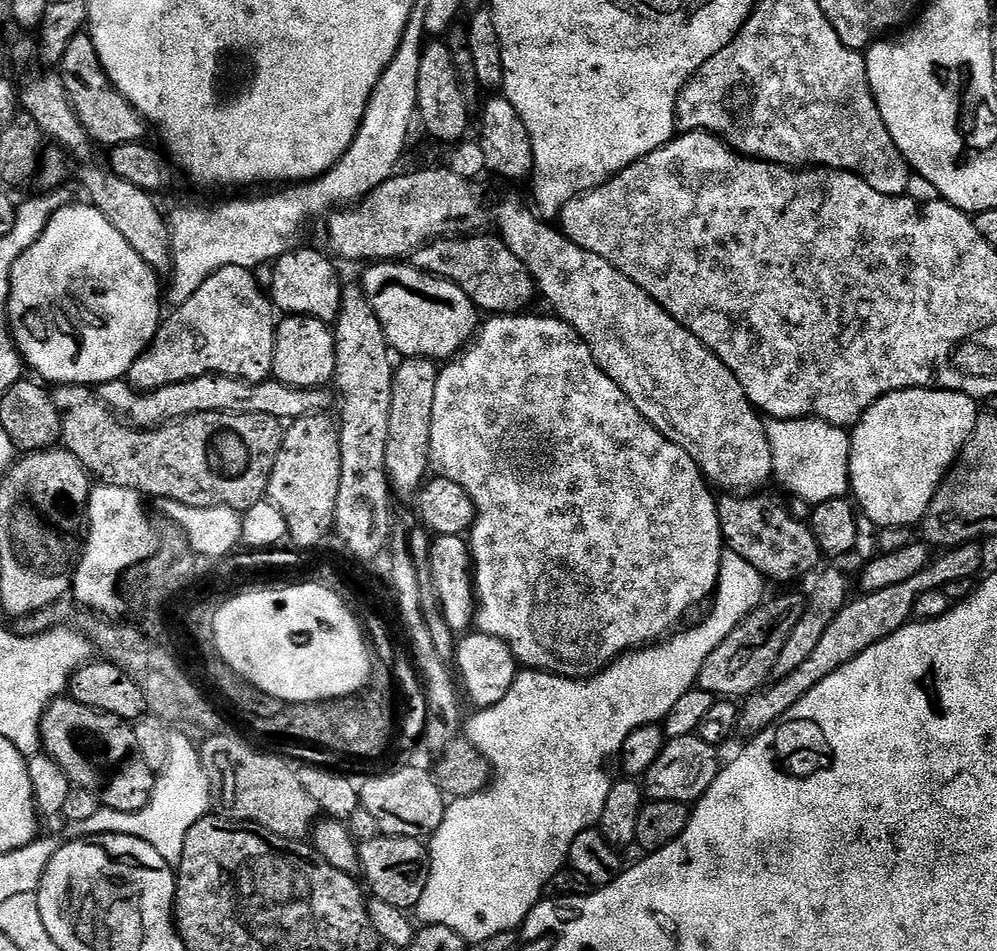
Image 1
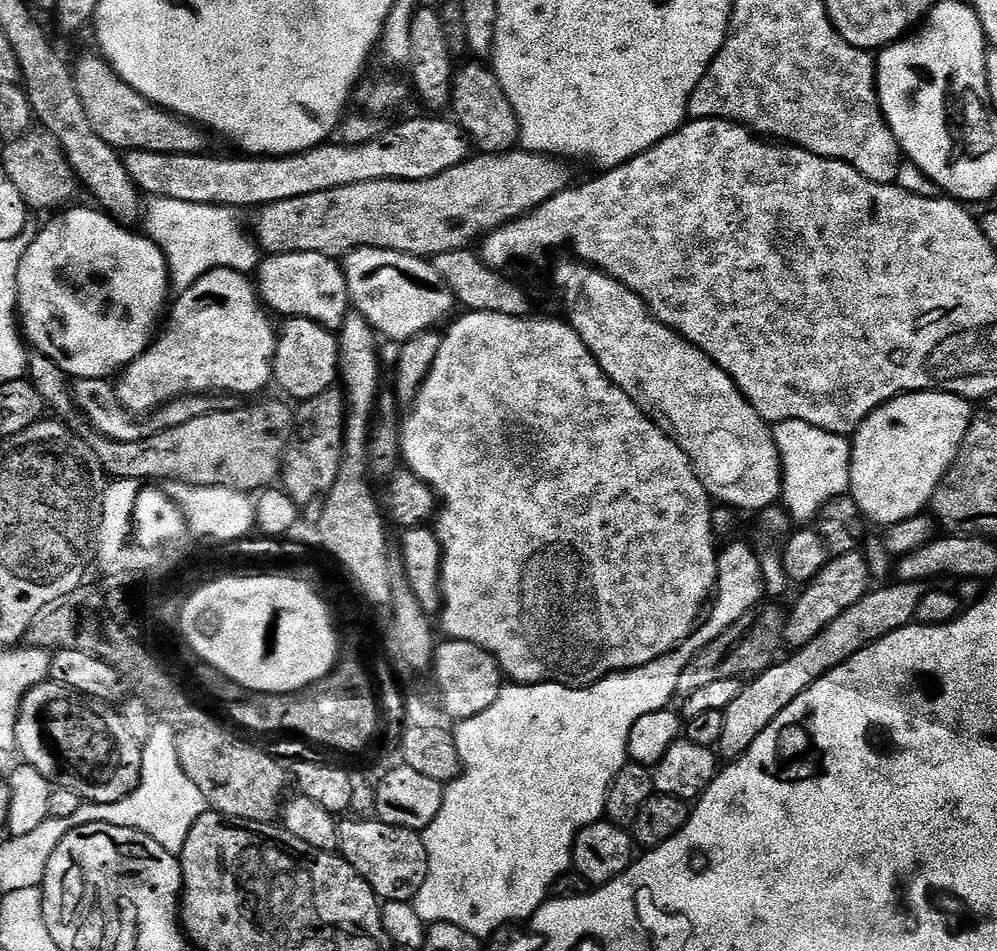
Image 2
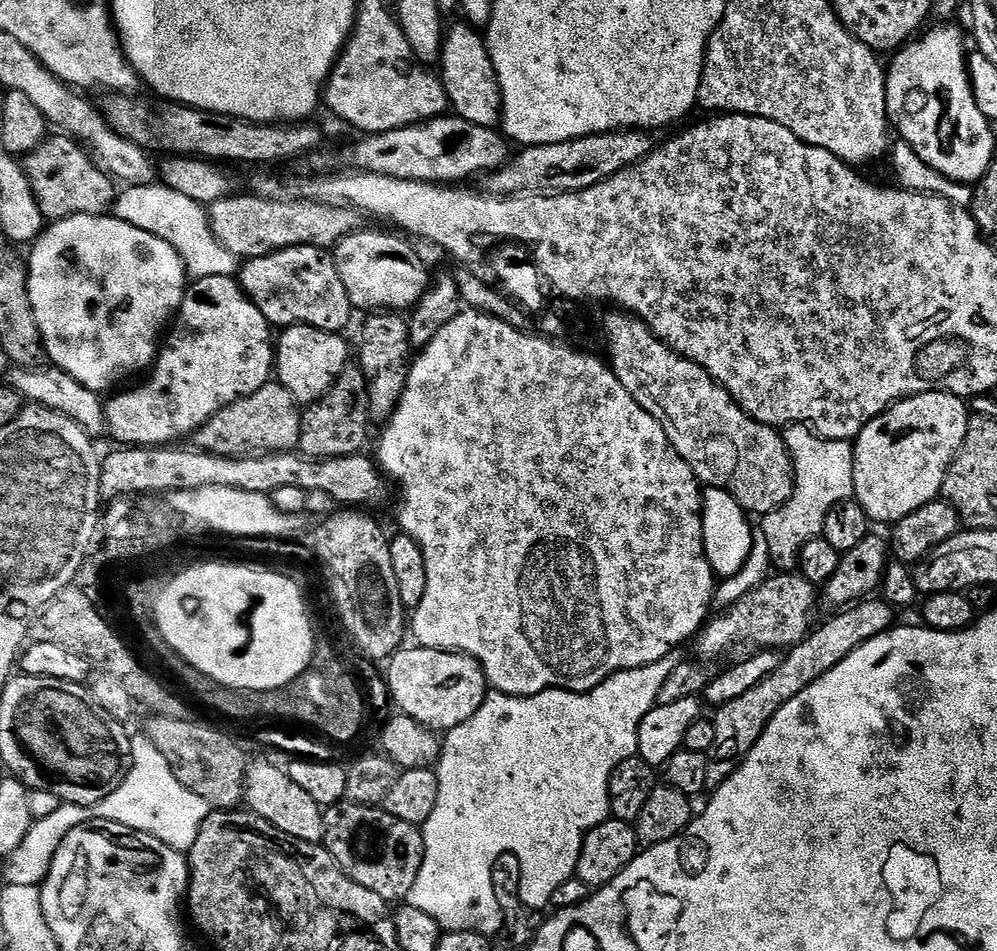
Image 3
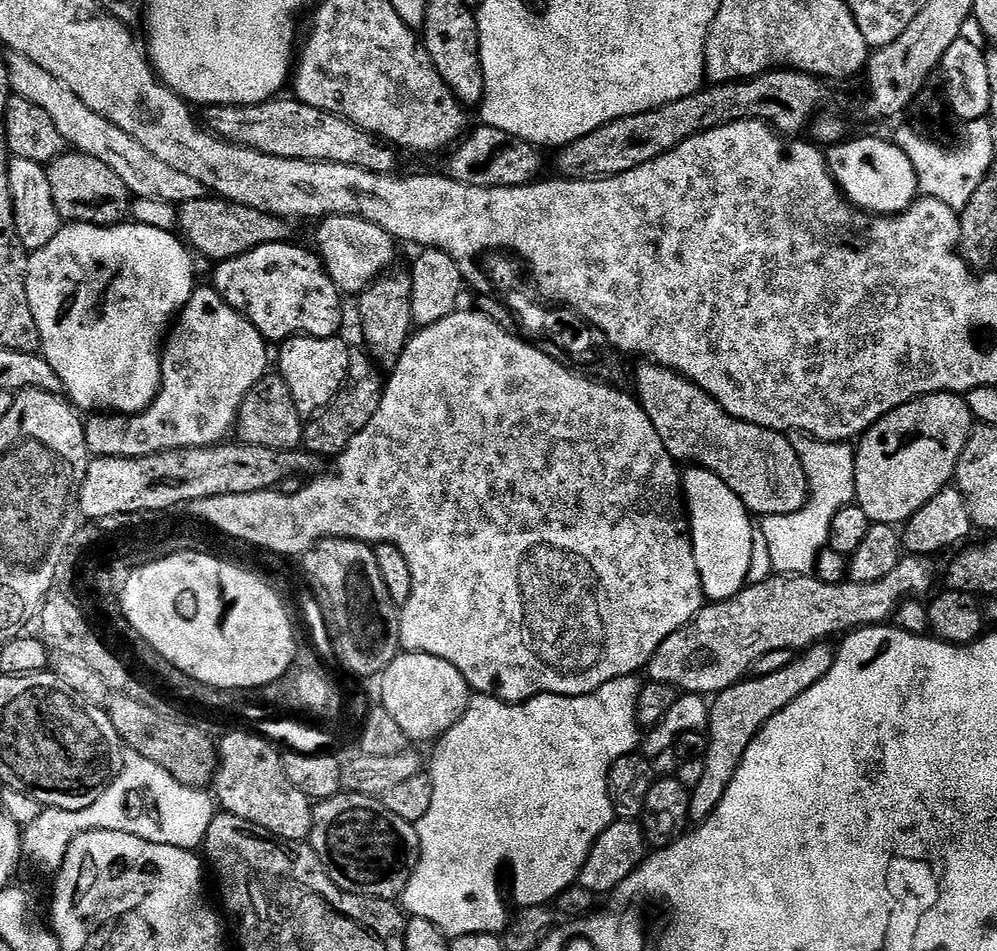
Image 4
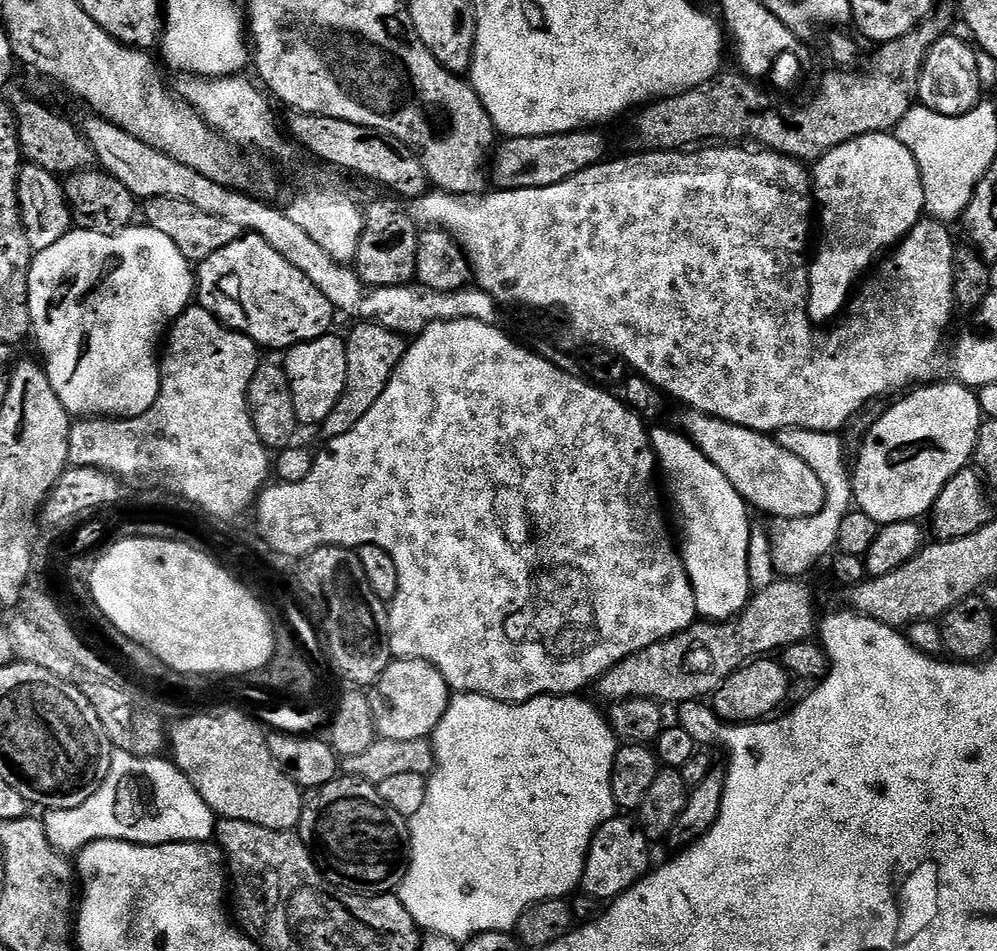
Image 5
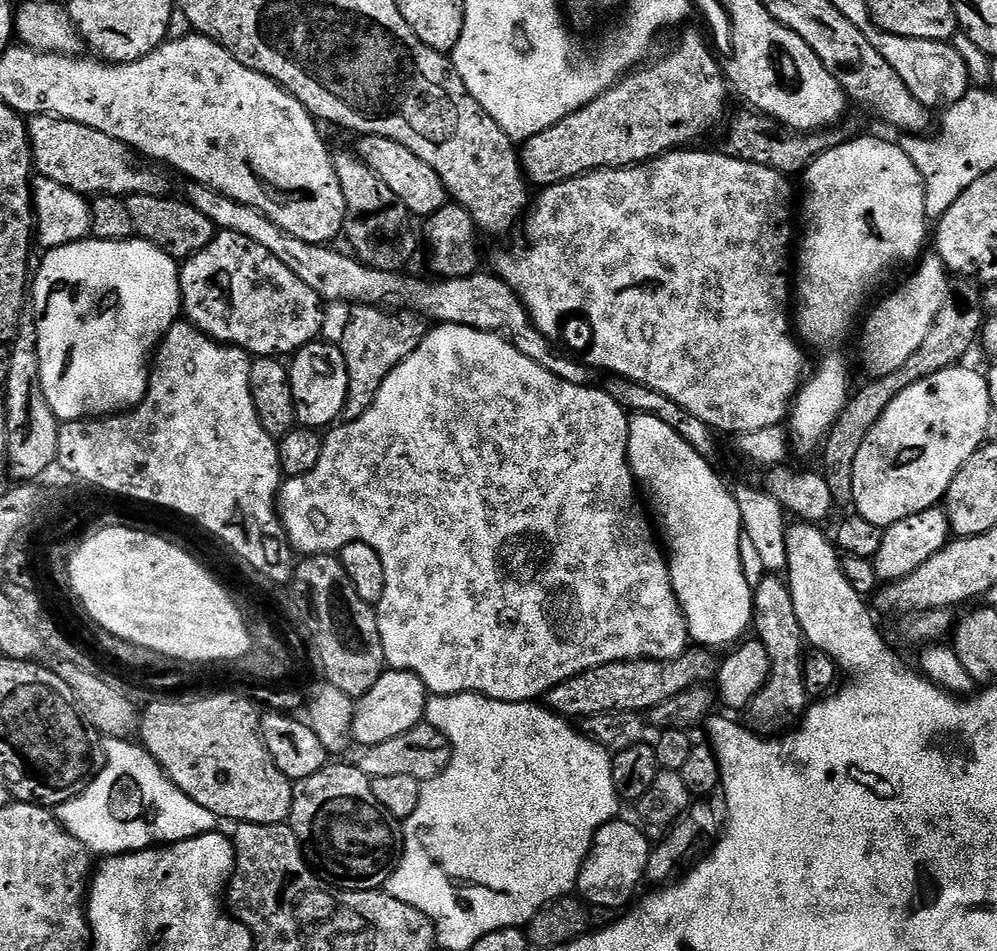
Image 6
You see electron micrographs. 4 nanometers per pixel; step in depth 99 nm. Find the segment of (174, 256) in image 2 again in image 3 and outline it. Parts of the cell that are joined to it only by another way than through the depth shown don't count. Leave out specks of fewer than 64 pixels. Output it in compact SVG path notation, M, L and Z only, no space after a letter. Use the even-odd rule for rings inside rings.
M159 182L134 184L125 187L117 195L114 215L122 222L130 222L130 226L146 234L154 234L154 238L162 238L162 242L174 246L184 263L185 273L192 280L237 275L238 258L214 238L208 221L208 208L186 198L186 194L178 194L176 190L170 190Z

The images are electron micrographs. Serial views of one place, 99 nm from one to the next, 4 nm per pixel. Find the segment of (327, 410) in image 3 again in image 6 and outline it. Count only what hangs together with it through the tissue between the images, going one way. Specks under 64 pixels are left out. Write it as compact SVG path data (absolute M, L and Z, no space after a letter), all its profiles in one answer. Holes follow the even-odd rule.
M356 306L351 309L348 325L338 341L346 358L348 371L348 397L344 407L345 421L357 420L378 398L382 382L423 342L426 324L415 314L397 314L380 306ZM425 327L425 328L424 328Z

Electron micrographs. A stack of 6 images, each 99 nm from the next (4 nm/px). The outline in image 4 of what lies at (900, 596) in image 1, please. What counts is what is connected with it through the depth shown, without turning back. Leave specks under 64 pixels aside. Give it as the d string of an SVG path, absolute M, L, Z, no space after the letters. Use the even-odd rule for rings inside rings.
M821 642L807 649L806 654L797 658L786 670L778 670L778 674L765 676L753 675L745 678L739 684L730 686L719 693L711 701L706 735L708 737L708 755L704 757L704 773L702 782L691 789L690 817L693 821L703 822L714 814L714 810L722 802L750 742L759 734L761 728L770 722L790 702L794 702L806 690L810 690L819 680L826 678L832 669L834 659L833 649L828 649L827 643Z

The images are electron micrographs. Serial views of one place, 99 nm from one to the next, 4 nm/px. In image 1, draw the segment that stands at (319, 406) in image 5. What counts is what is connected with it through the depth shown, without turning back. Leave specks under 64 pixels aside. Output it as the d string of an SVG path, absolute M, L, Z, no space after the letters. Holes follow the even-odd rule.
M285 315L283 319L276 325L271 379L295 388L331 385L336 378L335 331L313 316Z

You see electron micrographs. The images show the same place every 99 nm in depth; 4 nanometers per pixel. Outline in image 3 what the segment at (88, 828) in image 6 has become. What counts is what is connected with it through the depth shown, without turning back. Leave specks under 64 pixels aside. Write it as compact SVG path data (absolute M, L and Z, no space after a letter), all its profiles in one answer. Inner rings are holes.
M147 734L133 735L131 741L132 769L126 774L122 786L118 786L118 790L114 790L110 798L91 807L61 803L60 808L54 810L54 814L35 821L26 838L22 838L22 846L18 846L18 850L14 850L3 861L4 884L14 886L43 884L54 862L54 854L58 846L62 846L66 834L70 834L70 830L82 826L91 819L118 822L135 832L145 832L158 838L175 852L185 854L191 852L194 838L198 838L198 830L202 822L206 822L210 806L202 798L198 798L198 794L186 790L186 786L178 782L178 778L170 770L170 762L166 762L166 758L158 754L158 746L154 746L154 742Z

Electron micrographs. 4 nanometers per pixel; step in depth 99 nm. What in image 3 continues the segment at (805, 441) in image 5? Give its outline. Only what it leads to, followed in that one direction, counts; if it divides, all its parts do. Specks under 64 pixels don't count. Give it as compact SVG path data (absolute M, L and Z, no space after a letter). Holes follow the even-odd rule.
M790 424L783 429L784 445L792 459L796 489L784 505L773 512L763 513L762 530L770 546L768 559L780 574L792 574L799 569L800 553L806 542L823 537L826 514L838 502L855 497L853 445L847 440L828 440L819 436L807 424Z

